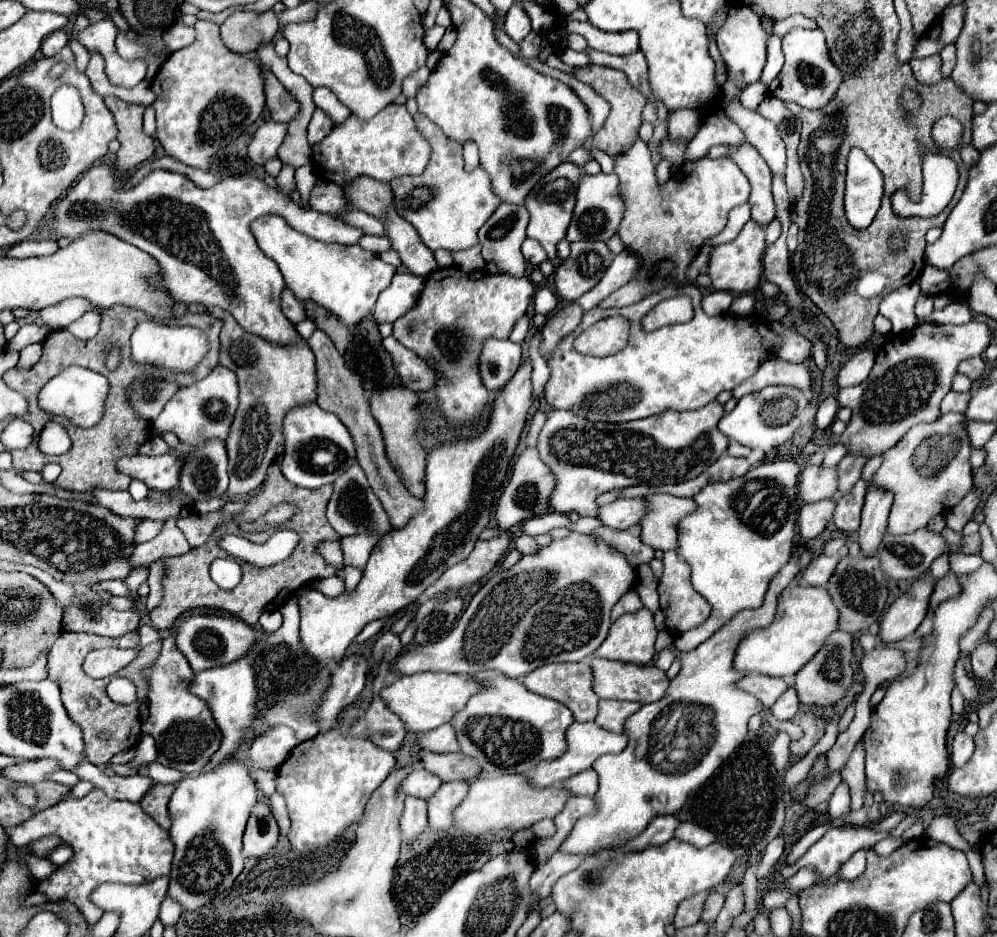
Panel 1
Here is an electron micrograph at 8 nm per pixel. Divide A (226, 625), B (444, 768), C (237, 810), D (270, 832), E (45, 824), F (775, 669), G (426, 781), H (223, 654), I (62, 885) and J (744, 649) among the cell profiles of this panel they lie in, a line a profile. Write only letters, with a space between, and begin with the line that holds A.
A H
B
C
D
E I
F J
G

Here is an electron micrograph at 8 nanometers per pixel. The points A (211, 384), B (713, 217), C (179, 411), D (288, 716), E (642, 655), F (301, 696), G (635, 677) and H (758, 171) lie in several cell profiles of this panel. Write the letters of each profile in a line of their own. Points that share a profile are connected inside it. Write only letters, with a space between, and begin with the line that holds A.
A C
B
D F
E
G
H

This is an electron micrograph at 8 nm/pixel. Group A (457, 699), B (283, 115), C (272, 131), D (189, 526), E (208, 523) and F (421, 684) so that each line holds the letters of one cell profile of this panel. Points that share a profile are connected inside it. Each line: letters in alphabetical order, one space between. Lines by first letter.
A F
B
C
D E

